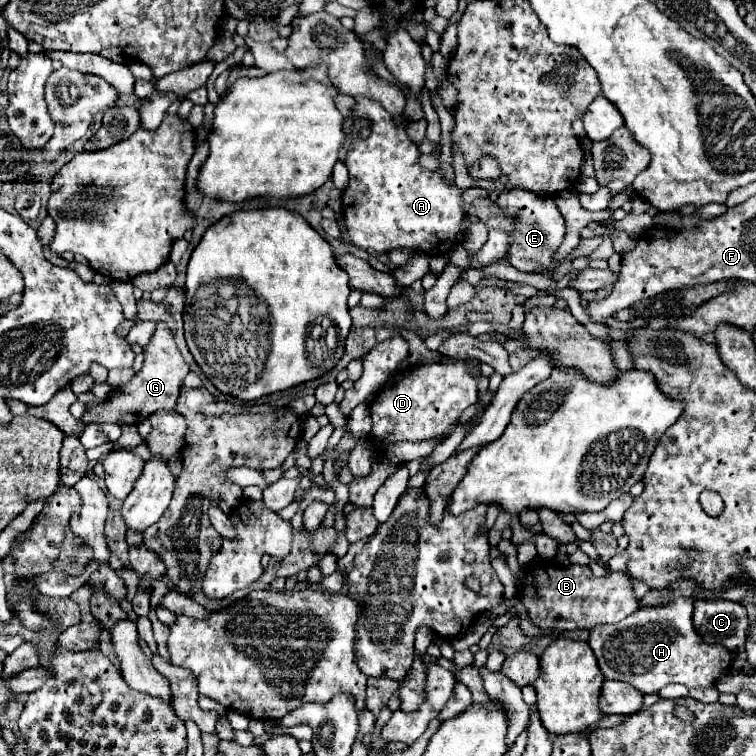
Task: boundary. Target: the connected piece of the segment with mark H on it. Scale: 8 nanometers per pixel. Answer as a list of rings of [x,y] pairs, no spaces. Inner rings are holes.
[[[676,598],[666,606],[640,606],[628,618],[616,624],[602,624],[590,630],[588,644],[608,680],[632,684],[642,694],[656,694],[666,684],[684,684],[688,688],[706,688],[720,674],[730,670],[730,652],[700,640],[692,626],[692,598]]]

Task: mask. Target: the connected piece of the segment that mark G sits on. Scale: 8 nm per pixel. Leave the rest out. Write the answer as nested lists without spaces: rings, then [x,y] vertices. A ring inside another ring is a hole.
[[[160,322],[156,324],[156,332],[152,336],[152,342],[144,350],[146,350],[144,368],[138,374],[134,374],[134,378],[130,382],[114,388],[110,392],[108,400],[102,400],[98,404],[88,402],[86,404],[88,412],[80,418],[82,426],[88,426],[90,422],[98,422],[98,424],[112,422],[112,424],[120,424],[120,426],[140,424],[156,410],[162,410],[162,408],[170,410],[176,406],[176,400],[178,400],[178,394],[182,388],[182,380],[186,378],[186,374],[190,370],[188,370],[188,364],[182,360],[178,348],[174,344],[172,332],[168,330],[166,324],[160,324]]]

